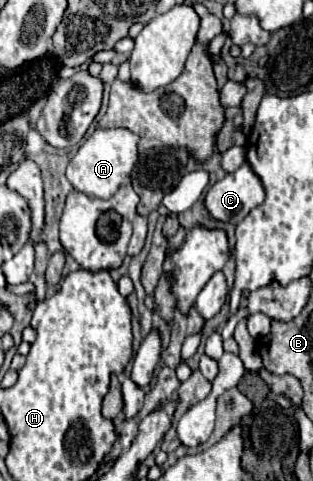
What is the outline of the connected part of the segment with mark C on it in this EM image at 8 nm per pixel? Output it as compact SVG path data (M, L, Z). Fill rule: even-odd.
M243 164L237 172L219 180L205 196L205 210L217 222L239 224L255 206L265 200L265 190L251 170Z

